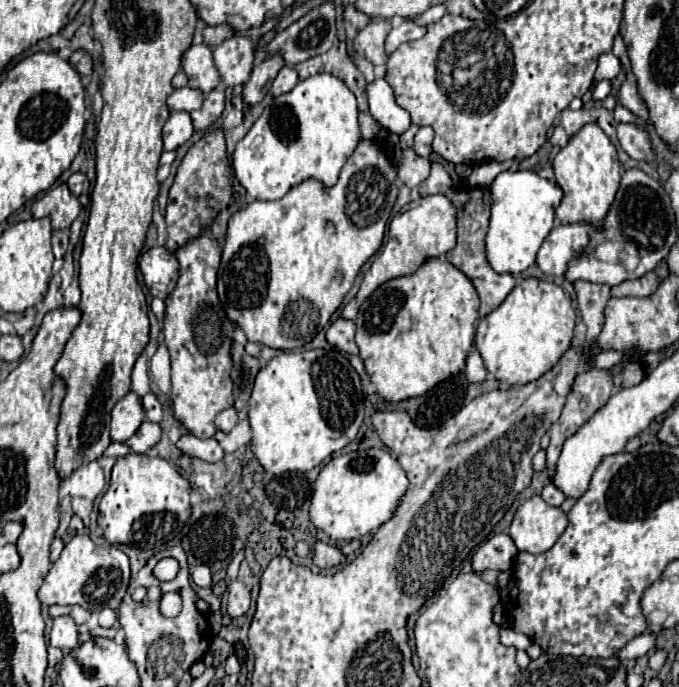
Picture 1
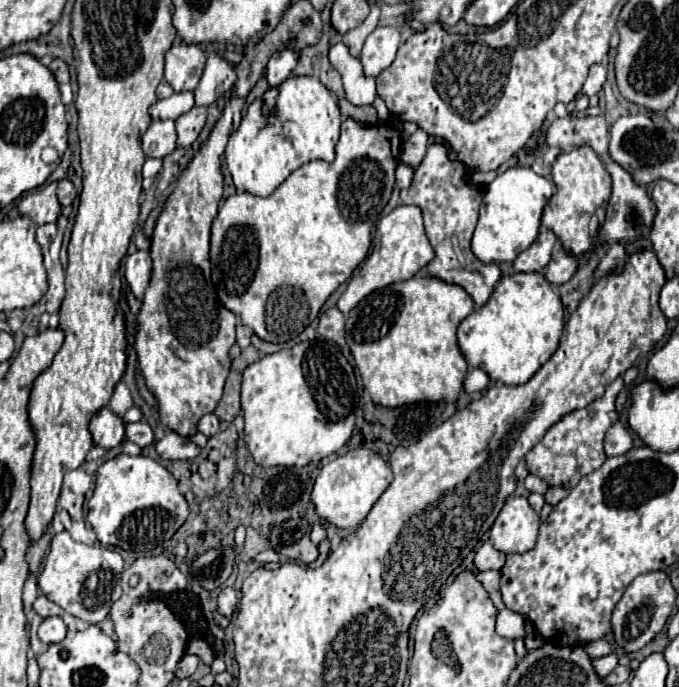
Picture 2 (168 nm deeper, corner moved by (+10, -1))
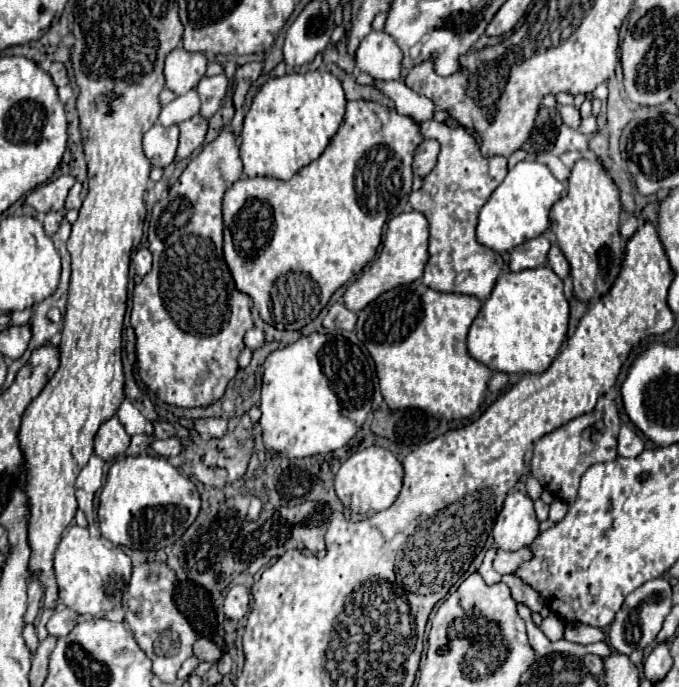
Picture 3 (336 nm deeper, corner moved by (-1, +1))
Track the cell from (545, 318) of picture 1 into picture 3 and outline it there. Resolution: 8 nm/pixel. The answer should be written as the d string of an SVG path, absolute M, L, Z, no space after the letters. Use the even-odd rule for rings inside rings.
M538 266L522 272L508 272L508 274L500 274L496 286L492 288L492 294L482 304L482 310L478 312L476 320L470 326L468 352L478 362L486 364L490 370L498 370L506 374L518 374L518 372L540 374L556 358L566 338L566 330L568 330L568 302L564 298L562 280L552 270L548 270L548 266Z

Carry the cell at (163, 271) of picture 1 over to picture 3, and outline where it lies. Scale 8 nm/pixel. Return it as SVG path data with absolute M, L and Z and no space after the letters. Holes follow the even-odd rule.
M140 248L136 250L134 258L132 258L132 264L134 264L134 270L138 276L146 276L152 268L152 254L148 248Z

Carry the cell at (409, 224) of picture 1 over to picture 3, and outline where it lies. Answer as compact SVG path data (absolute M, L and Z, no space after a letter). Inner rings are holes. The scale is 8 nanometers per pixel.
M412 210L412 212L394 216L388 222L386 238L382 242L382 252L378 254L378 258L374 258L374 262L368 266L368 270L364 270L346 288L344 306L350 308L352 312L360 312L366 304L376 300L380 294L384 294L396 286L404 286L404 284L418 280L424 272L426 262L428 262L428 220L424 218L424 214Z

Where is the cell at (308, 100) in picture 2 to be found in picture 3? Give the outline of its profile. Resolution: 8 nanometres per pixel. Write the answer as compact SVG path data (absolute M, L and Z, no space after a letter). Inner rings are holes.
M312 70L312 72L290 72L280 78L272 78L264 82L252 96L252 106L244 116L242 132L240 132L240 158L244 162L244 174L254 176L270 176L278 180L290 180L302 166L316 160L330 138L336 134L346 108L346 98L342 84L328 70Z

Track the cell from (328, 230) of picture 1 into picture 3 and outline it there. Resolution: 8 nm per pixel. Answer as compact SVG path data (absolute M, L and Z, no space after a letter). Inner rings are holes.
M354 100L346 104L346 114L344 120L338 128L338 132L332 136L330 144L326 146L326 150L322 152L320 158L316 158L314 162L310 162L308 166L304 166L300 172L296 172L292 176L292 180L276 180L276 178L266 178L266 176L256 176L256 178L240 178L238 182L234 182L226 194L224 194L224 234L226 234L226 242L224 242L224 258L226 264L232 272L232 278L236 282L236 288L240 292L246 292L252 300L254 306L260 312L260 318L280 330L300 330L304 328L308 322L312 322L320 310L328 304L330 296L342 286L346 284L354 274L358 274L370 260L374 260L376 256L376 248L382 240L382 228L390 216L390 212L394 210L394 206L398 204L398 198L402 194L410 192L412 186L412 160L414 160L414 152L418 148L418 144L422 142L422 132L420 132L420 124L404 114L398 114L396 110L390 110L388 106L370 102L370 100Z

